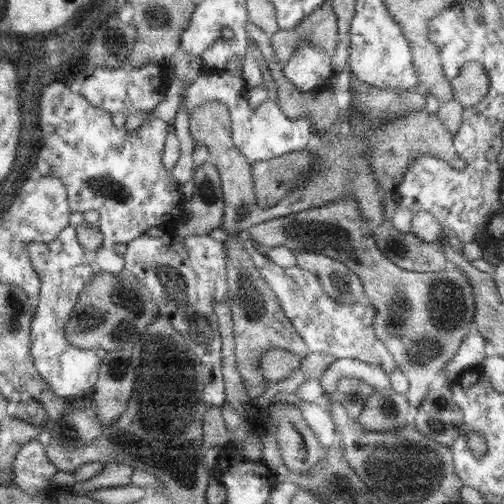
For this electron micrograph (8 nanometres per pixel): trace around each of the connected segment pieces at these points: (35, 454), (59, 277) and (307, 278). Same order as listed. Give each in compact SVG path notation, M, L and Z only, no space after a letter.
M38 439L26 442L26 444L18 450L18 454L16 454L16 458L14 458L14 483L16 483L18 488L22 489L22 491L26 491L30 494L52 493L52 477L58 471L59 470L49 462L44 452L44 447Z
M72 225L66 226L50 243L26 243L26 254L32 262L41 283L39 301L30 328L30 355L36 371L46 379L52 392L72 399L76 396L90 397L98 380L100 364L107 356L102 349L78 349L71 346L64 327L76 306L79 294L85 290L95 274L86 259L86 251L79 244L77 231Z
M252 239L240 246L250 255L250 259L254 261L259 273L278 296L278 301L280 301L286 317L292 321L294 329L304 339L311 353L330 354L335 358L354 359L371 365L380 365L388 376L397 368L393 355L374 333L376 309L369 302L339 303L330 298L326 291L323 291L323 287L314 274L303 270L298 265L283 268L270 259L267 254L268 248L259 245Z

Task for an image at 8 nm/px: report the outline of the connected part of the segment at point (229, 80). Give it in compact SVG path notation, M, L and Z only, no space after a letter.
M202 68L202 74L194 80L188 90L182 90L182 103L191 114L194 107L208 101L222 101L228 106L231 118L232 140L240 152L252 162L270 160L288 153L302 153L312 138L312 119L302 115L296 119L288 118L272 99L264 101L260 107L250 106L243 79L228 72L210 71Z

